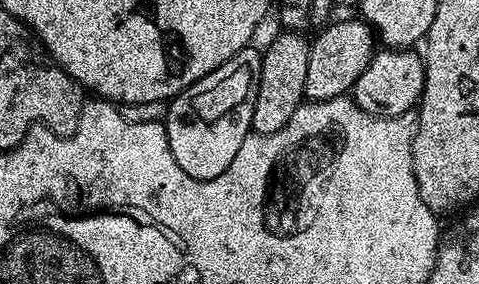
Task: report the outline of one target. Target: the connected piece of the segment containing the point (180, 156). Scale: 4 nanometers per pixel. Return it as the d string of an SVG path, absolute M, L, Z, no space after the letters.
M248 45L237 53L233 53L233 57L229 57L229 61L225 61L220 67L213 69L213 73L201 77L201 81L189 85L180 95L170 100L168 107L171 108L167 111L167 119L165 118L167 136L169 137L169 149L173 149L173 157L177 161L177 165L181 165L181 169L185 169L185 173L189 173L189 177L194 179L216 179L218 175L226 175L233 157L237 157L237 149L241 149L241 141L245 141L245 137L251 131L251 118L255 108L255 94L257 93L257 85L261 77L261 65L263 64L262 54L258 50L255 52L253 48L254 46Z

